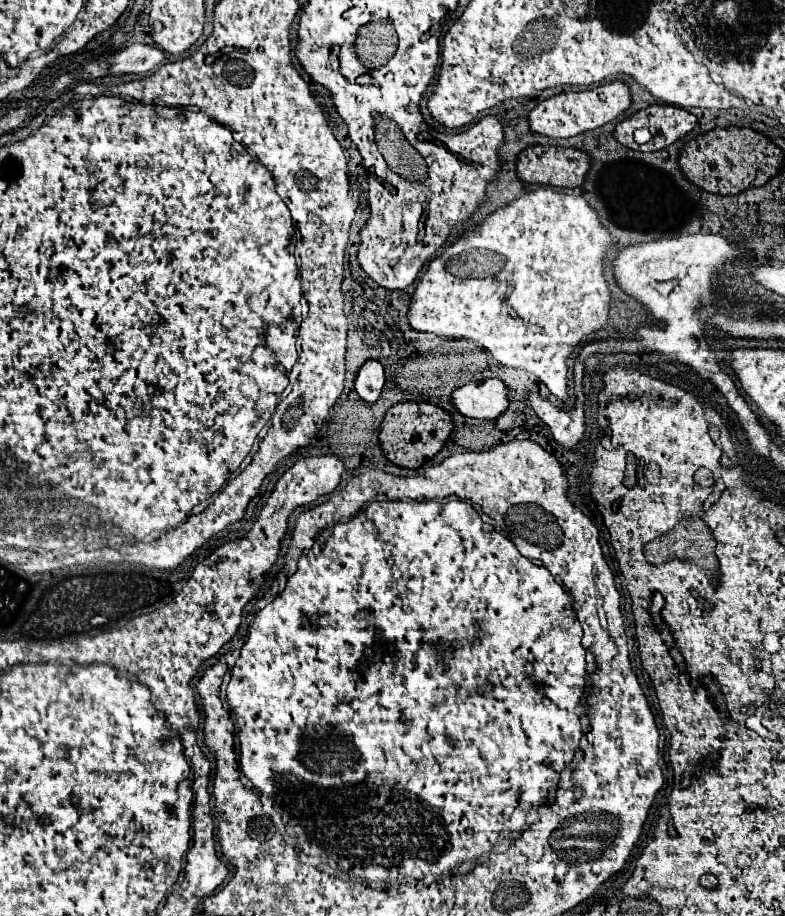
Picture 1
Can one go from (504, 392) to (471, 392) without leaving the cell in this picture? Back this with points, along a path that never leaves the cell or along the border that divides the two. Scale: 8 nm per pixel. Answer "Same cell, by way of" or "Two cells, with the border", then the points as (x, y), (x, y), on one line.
Same cell, by way of (488, 394)

